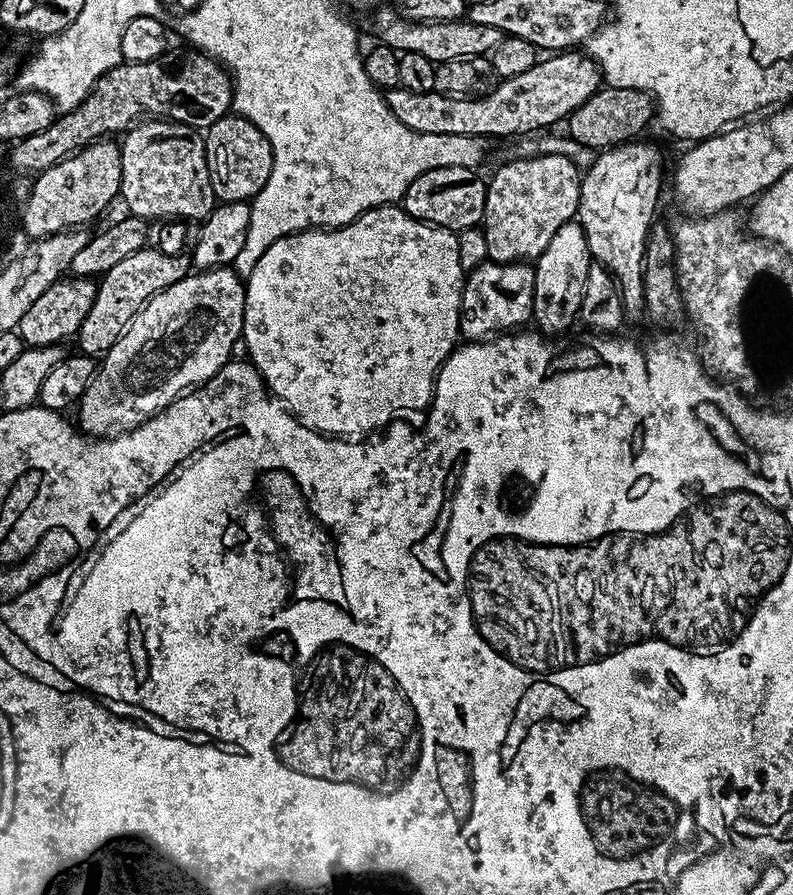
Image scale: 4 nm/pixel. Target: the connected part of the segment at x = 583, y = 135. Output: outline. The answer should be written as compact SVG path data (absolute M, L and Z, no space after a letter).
M601 86L578 110L568 115L566 121L567 135L577 140L582 146L593 150L615 148L617 144L627 144L637 139L640 132L654 120L654 101L648 93L633 88L609 88Z

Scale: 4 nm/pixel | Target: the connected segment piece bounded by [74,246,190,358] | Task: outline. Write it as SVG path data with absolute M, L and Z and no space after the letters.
M155 246L139 248L130 258L122 258L118 266L113 266L110 271L99 277L94 306L90 306L90 314L82 318L80 331L76 333L75 343L80 343L79 351L83 355L93 358L103 357L104 353L118 342L118 338L126 330L126 326L150 302L154 294L166 290L166 286L174 286L182 277L189 275L190 260L187 255L161 252Z

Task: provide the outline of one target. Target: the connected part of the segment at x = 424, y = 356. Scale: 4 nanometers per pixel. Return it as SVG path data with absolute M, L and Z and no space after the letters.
M399 203L383 204L366 210L340 228L309 228L306 232L295 232L278 238L272 243L270 250L266 250L262 258L258 258L254 270L246 278L242 339L245 342L247 359L260 371L269 392L292 413L295 420L324 436L356 442L400 422L396 420L404 420L415 412L423 413L431 405L432 390L436 387L436 376L440 368L447 362L450 353L456 351L461 339L460 303L466 272L458 258L458 246L457 233L449 228L439 228L437 224L415 220L404 212Z

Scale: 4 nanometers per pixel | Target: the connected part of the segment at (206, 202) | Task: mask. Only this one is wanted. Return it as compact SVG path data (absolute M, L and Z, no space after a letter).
M144 118L123 133L119 141L122 158L122 182L119 199L129 213L145 222L203 222L218 203L214 186L210 186L210 170L206 166L203 135L197 129L163 118Z

